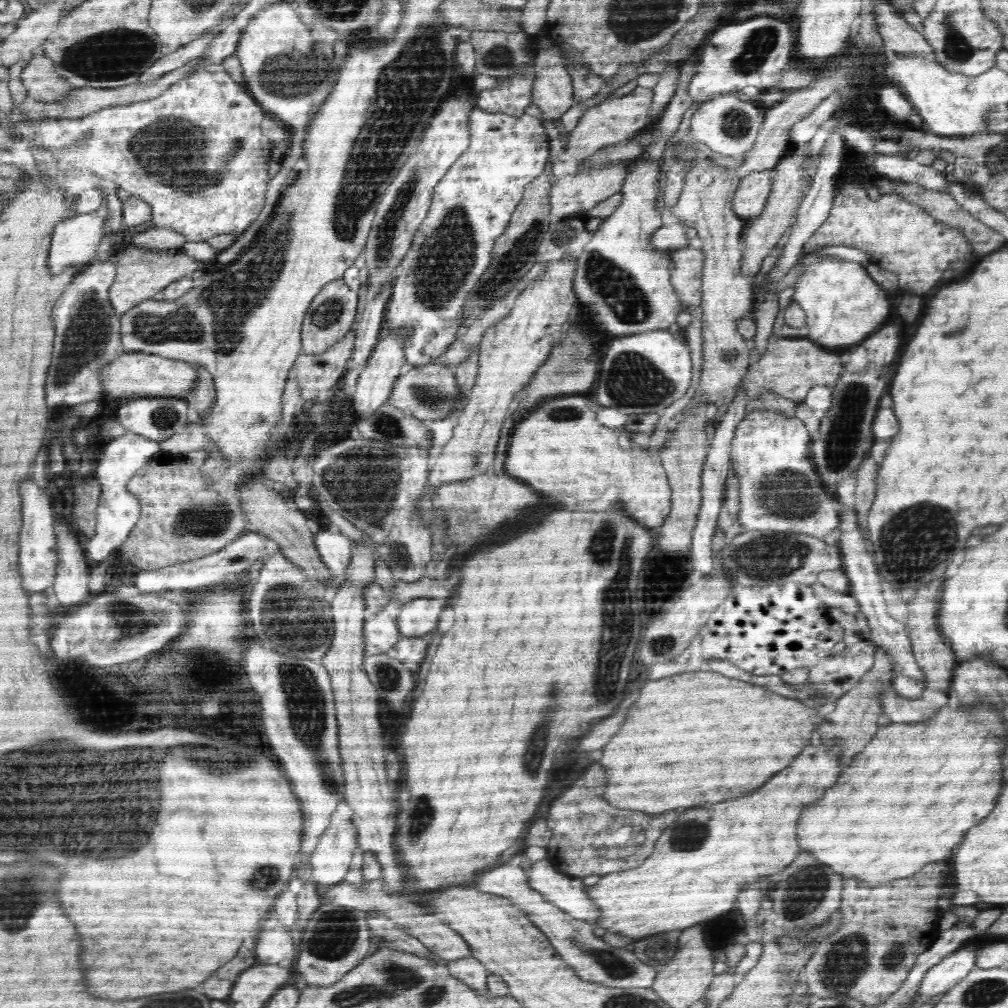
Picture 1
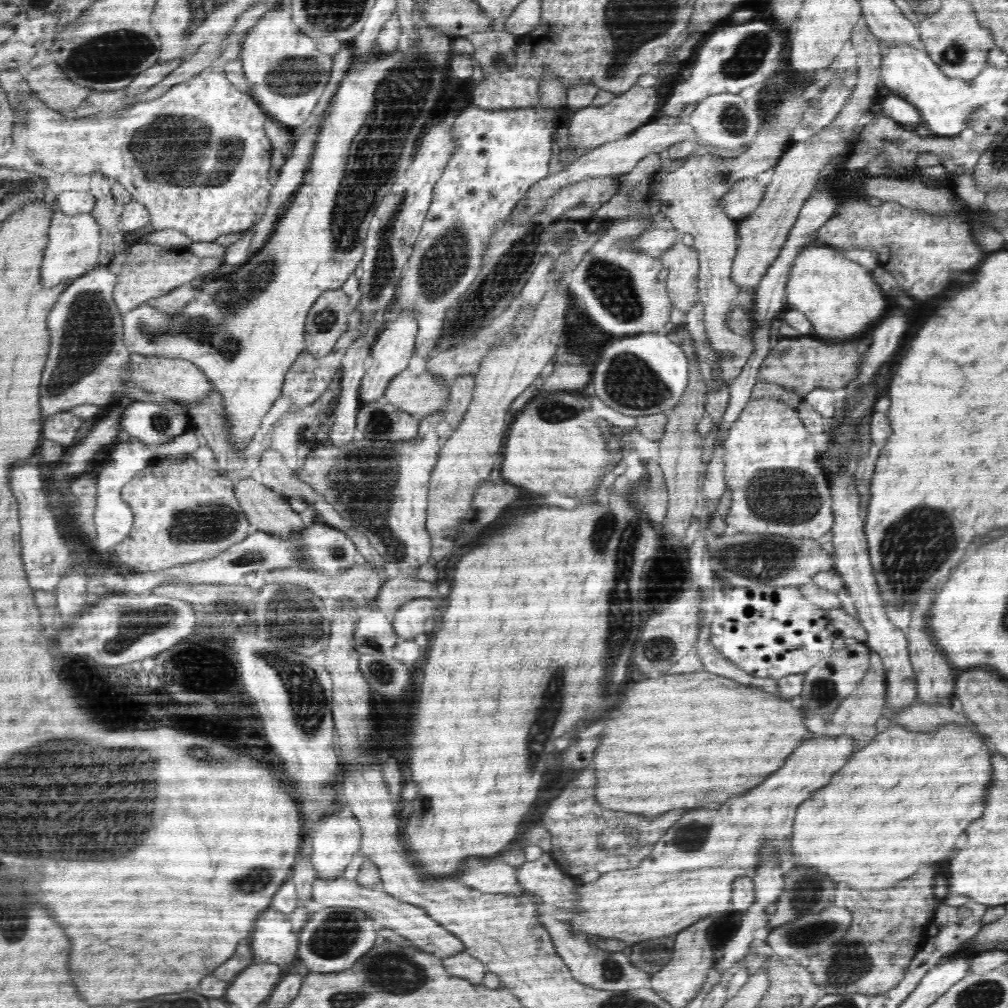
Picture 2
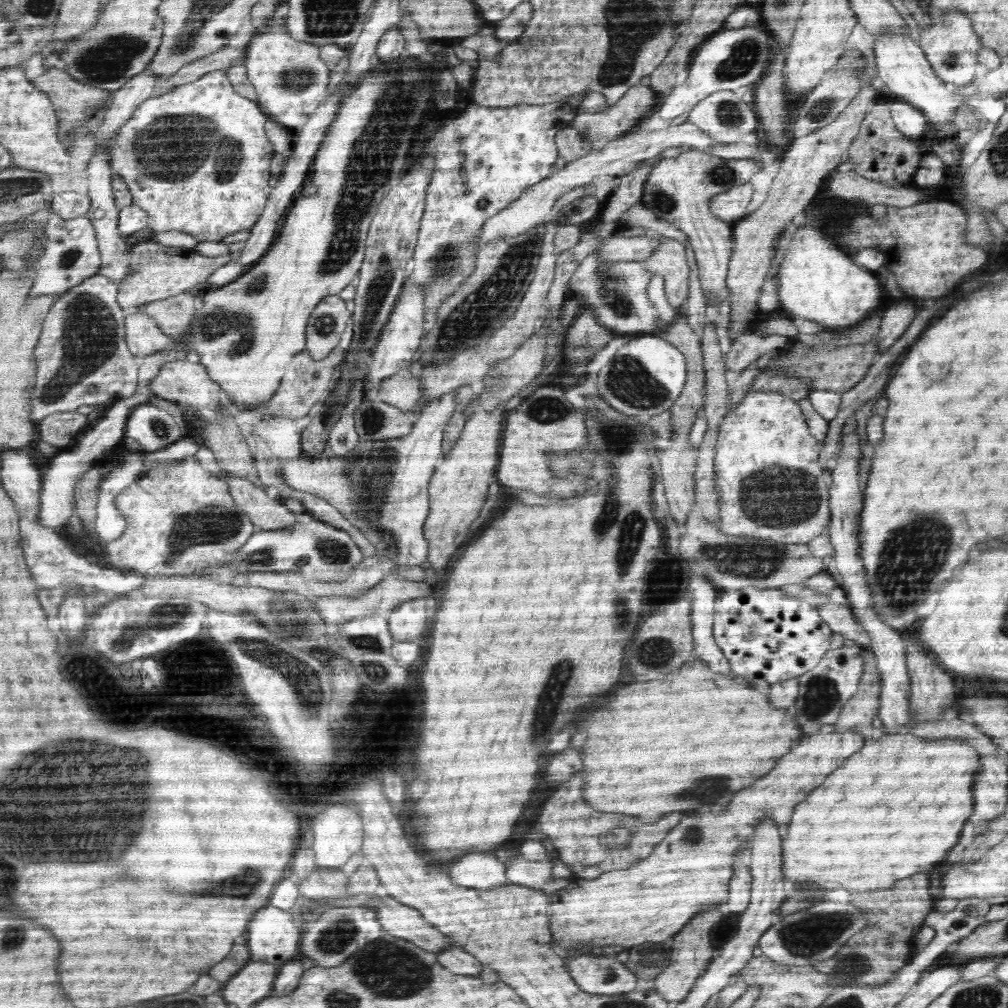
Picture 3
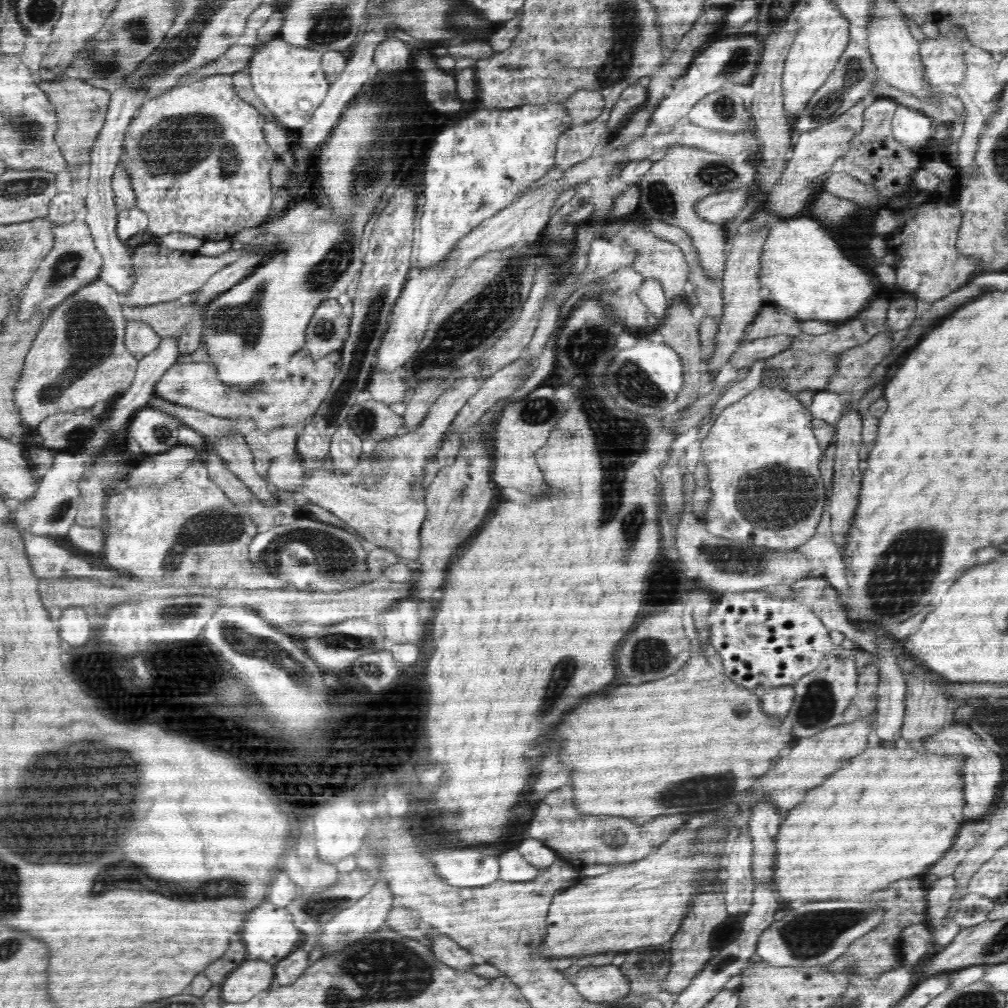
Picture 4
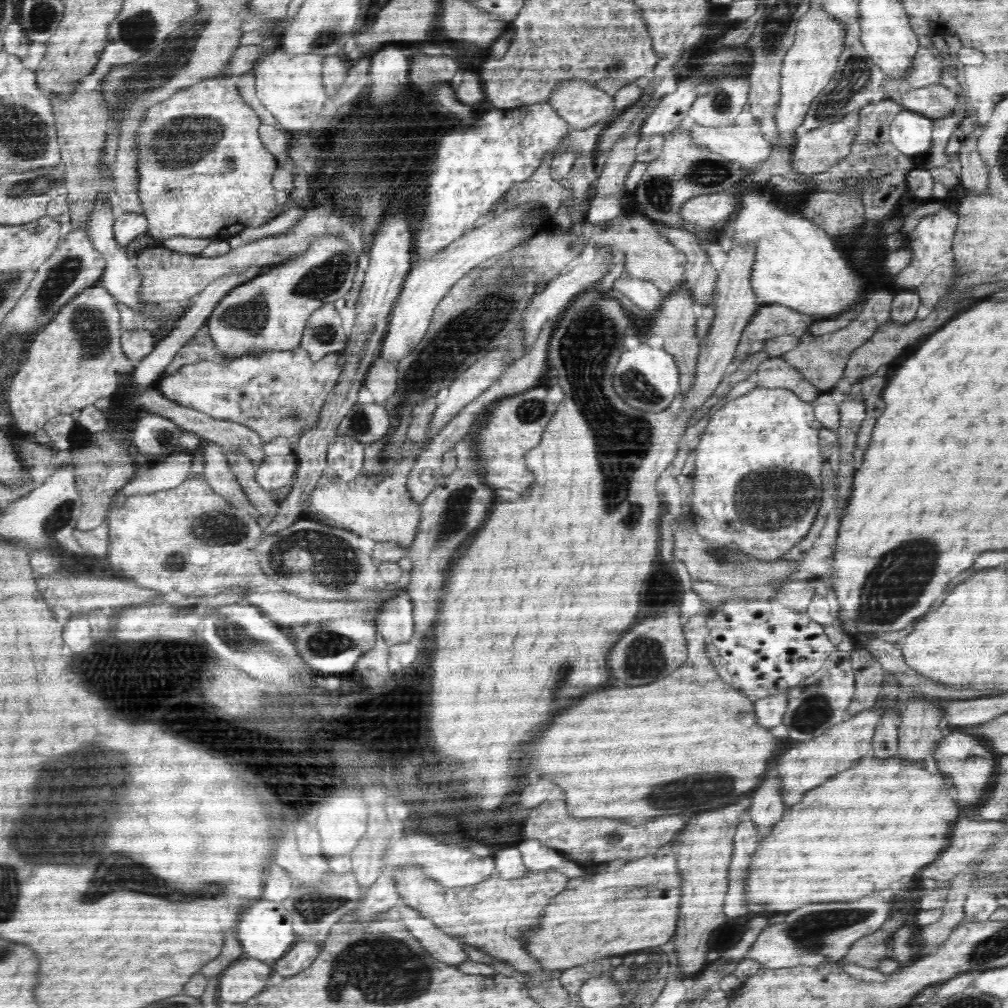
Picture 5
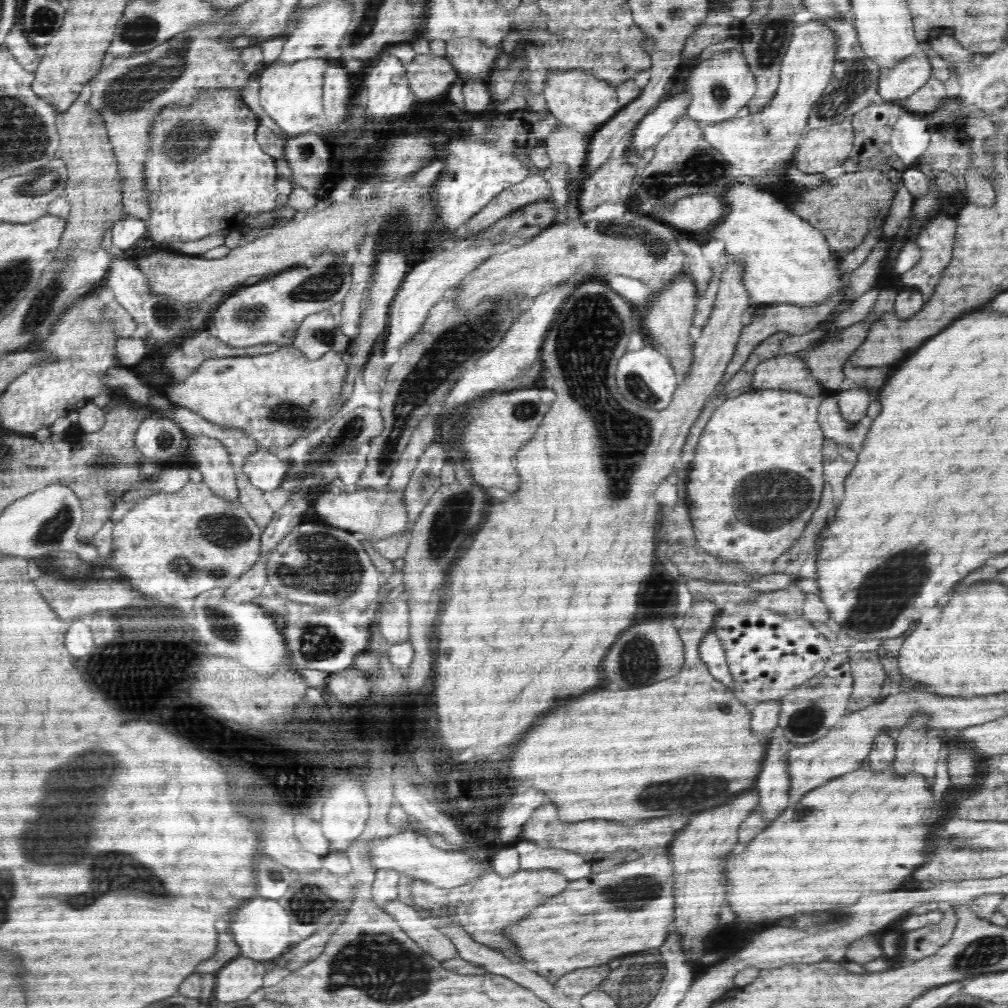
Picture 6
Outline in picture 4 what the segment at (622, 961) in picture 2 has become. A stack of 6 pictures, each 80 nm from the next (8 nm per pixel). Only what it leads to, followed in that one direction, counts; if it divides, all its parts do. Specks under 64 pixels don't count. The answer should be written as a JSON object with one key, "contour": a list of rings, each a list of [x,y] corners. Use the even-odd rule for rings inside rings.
{"contour":[[[616,966],[584,968],[574,985],[588,1002],[610,1002],[629,994],[629,982]]]}

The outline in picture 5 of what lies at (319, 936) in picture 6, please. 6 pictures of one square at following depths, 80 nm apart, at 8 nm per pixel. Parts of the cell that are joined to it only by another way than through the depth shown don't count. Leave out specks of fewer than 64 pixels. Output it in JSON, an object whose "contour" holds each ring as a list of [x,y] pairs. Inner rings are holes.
{"contour":[[[310,939],[298,941],[296,946],[292,946],[285,956],[276,962],[274,972],[282,976],[294,976],[306,970],[319,956],[321,947],[322,943],[318,941]]]}

